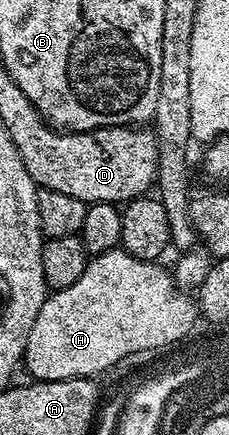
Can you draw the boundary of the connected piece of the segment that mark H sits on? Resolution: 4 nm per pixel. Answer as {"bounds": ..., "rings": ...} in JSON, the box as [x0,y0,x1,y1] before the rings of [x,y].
{"bounds":[23,247,193,381],"rings":[[[118,247],[98,253],[86,264],[83,275],[71,283],[71,287],[63,287],[56,291],[50,292],[46,296],[43,307],[39,315],[35,315],[35,327],[31,327],[31,335],[27,339],[27,347],[23,358],[23,369],[30,373],[33,381],[62,381],[72,377],[92,377],[96,378],[97,373],[105,373],[112,365],[120,363],[124,357],[129,357],[132,353],[137,353],[140,349],[161,349],[181,343],[186,334],[186,330],[191,327],[193,321],[193,305],[189,305],[190,294],[186,290],[179,288],[177,282],[173,280],[173,274],[168,268],[164,269],[161,263],[157,261],[140,261],[135,259],[131,254],[126,253],[124,249]]]}

